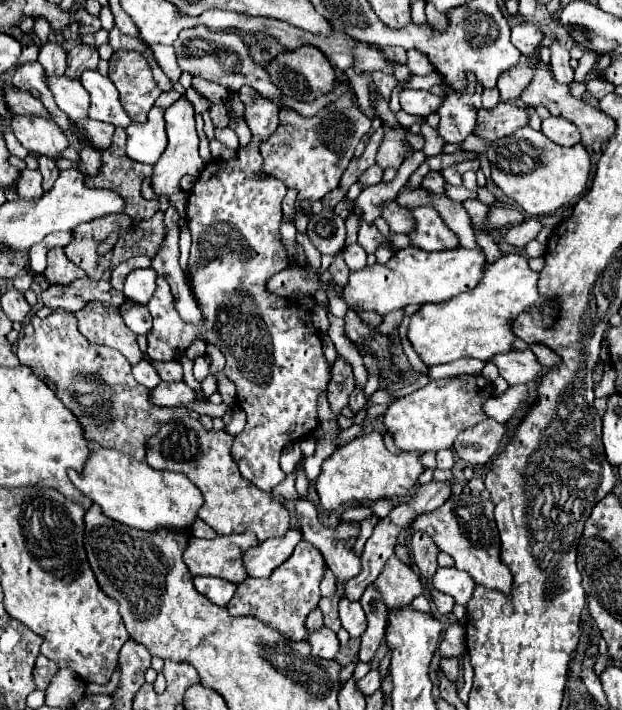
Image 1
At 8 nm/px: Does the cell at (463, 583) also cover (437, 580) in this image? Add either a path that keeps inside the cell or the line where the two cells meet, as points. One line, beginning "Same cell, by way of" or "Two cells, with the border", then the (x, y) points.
Same cell, by way of (450, 583)

